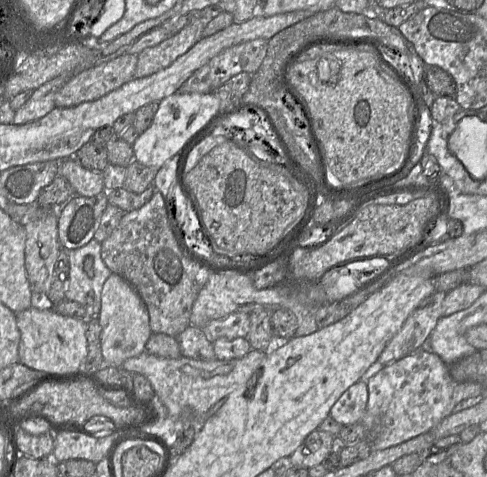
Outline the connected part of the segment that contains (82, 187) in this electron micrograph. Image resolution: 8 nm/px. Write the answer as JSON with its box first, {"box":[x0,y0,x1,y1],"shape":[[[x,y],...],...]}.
{"box":[58,157,105,197],"shape":[[[74,157],[61,162],[58,176],[64,177],[79,196],[93,197],[105,190],[102,172],[83,167]]]}

